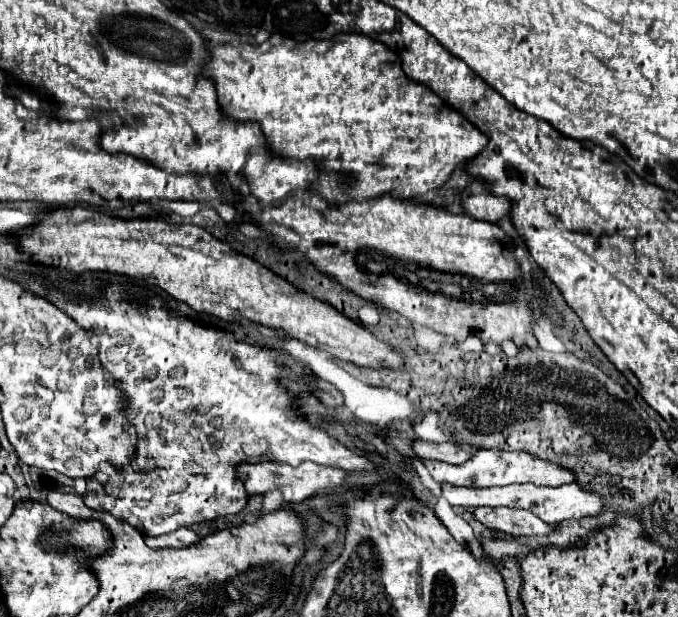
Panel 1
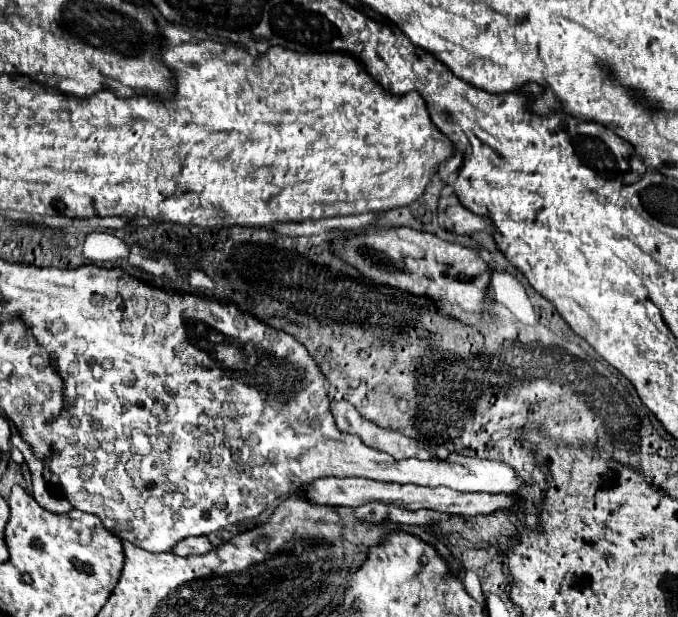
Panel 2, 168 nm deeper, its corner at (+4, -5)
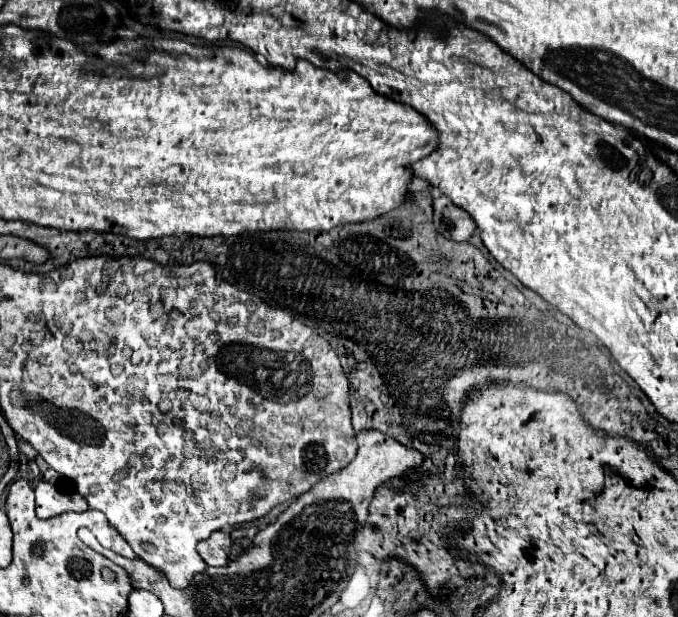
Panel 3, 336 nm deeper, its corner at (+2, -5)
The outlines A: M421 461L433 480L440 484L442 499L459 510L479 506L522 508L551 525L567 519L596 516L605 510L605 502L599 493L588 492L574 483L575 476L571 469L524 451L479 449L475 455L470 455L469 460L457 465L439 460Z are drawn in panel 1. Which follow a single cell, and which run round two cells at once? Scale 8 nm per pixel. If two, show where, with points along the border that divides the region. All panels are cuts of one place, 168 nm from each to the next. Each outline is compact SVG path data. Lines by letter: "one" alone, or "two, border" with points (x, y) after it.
A: two, border (573, 483), (541, 486), (532, 482), (515, 482), (472, 487), (443, 482), (440, 485)

